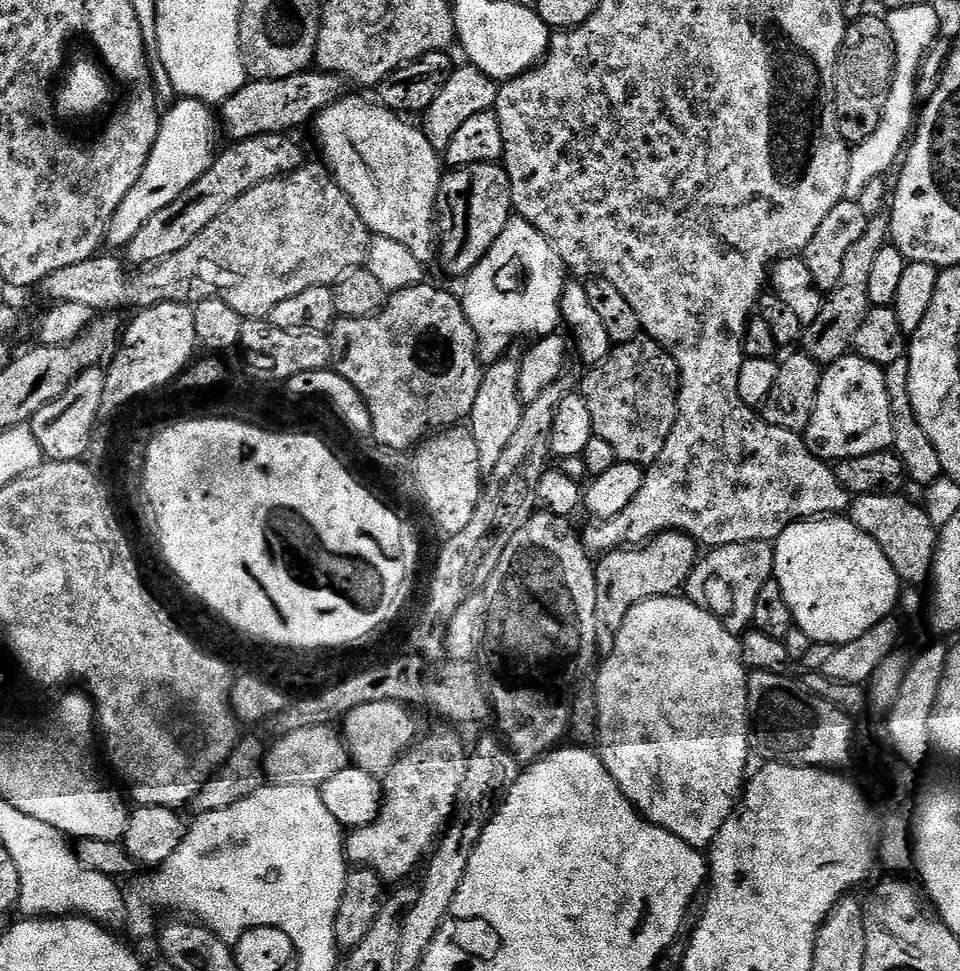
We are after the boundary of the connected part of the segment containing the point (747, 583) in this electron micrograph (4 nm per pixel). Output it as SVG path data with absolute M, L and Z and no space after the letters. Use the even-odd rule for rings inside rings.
M769 541L742 542L705 551L697 559L690 578L685 582L682 592L702 610L706 610L726 630L734 634L743 634L752 628L754 605L758 599L758 590L773 579L774 548Z

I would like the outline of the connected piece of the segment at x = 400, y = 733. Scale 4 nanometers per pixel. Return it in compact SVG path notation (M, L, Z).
M395 700L366 702L362 706L354 706L354 710L350 710L342 721L342 739L351 763L374 777L387 772L396 759L417 743L416 724L408 712L411 711Z

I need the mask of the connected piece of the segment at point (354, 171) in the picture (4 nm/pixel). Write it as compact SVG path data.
M345 95L337 104L332 104L314 117L316 140L324 151L323 159L344 193L352 199L358 214L366 222L369 233L385 236L394 242L402 242L421 261L434 252L438 240L438 228L434 223L436 199L442 179L442 160L430 146L419 127L411 128L407 119L379 103L371 104L360 96Z

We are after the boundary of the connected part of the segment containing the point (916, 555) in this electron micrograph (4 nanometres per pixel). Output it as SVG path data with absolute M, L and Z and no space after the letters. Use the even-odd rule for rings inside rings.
M866 494L857 496L850 504L850 519L855 522L862 531L870 534L878 546L882 546L882 554L890 558L890 566L898 574L898 578L905 585L929 583L932 575L932 562L936 558L936 541L938 539L938 529L934 522L927 516L927 510L915 500L909 500L907 495L897 494Z

